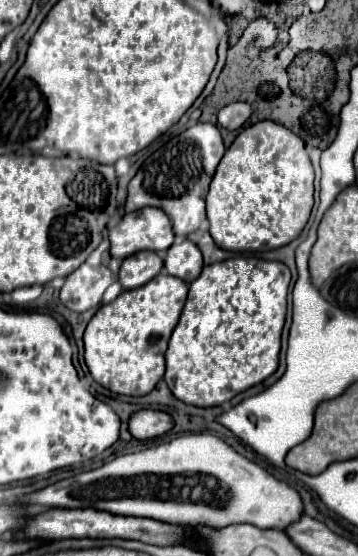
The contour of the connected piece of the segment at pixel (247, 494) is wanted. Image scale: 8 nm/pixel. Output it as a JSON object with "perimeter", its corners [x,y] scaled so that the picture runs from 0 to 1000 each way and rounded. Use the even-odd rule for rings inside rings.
{"perimeter":[[[522,781],[394,813],[332,820],[271,845],[142,871],[109,885],[92,885],[87,892],[59,896],[53,903],[120,914],[265,914],[310,924],[433,932],[444,939],[478,939],[494,946],[595,946],[601,953],[645,942],[707,942],[729,953],[796,953],[813,939],[830,939],[846,928],[846,899],[830,881],[774,863],[723,835],[690,827],[595,781]]]}

